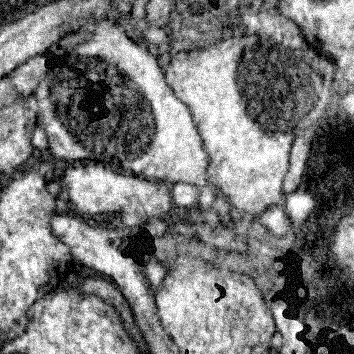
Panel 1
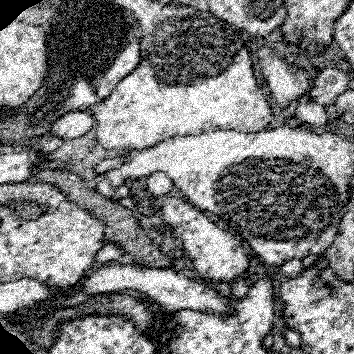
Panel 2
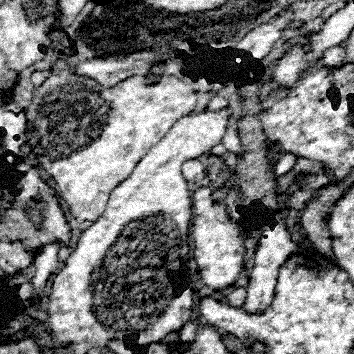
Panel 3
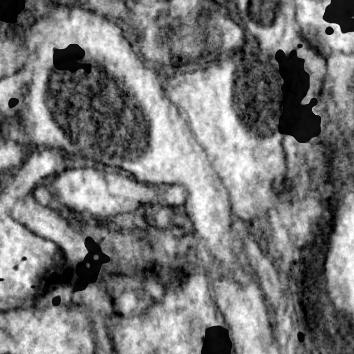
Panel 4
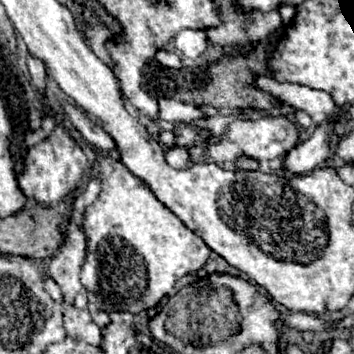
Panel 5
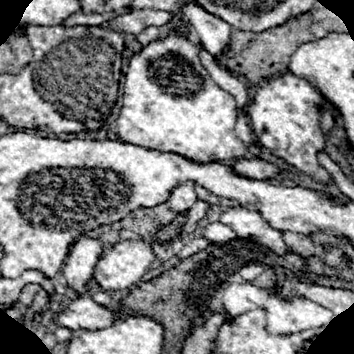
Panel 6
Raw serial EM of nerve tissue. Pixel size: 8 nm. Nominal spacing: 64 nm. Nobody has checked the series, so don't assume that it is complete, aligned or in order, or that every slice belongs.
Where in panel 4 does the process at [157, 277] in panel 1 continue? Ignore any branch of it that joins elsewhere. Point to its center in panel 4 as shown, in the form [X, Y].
[152, 288]

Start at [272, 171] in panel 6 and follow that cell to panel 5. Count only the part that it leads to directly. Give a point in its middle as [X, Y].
[95, 135]

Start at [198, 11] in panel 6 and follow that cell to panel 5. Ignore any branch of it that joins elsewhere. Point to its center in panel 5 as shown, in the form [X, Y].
[64, 268]

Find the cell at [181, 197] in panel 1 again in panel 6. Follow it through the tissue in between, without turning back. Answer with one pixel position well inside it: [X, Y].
[183, 198]

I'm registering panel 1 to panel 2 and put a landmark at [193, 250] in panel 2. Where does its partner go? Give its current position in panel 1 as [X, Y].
[108, 207]

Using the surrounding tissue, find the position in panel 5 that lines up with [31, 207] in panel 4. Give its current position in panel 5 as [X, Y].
[309, 108]

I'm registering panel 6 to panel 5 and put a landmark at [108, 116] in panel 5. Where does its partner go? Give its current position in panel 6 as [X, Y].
[269, 191]

